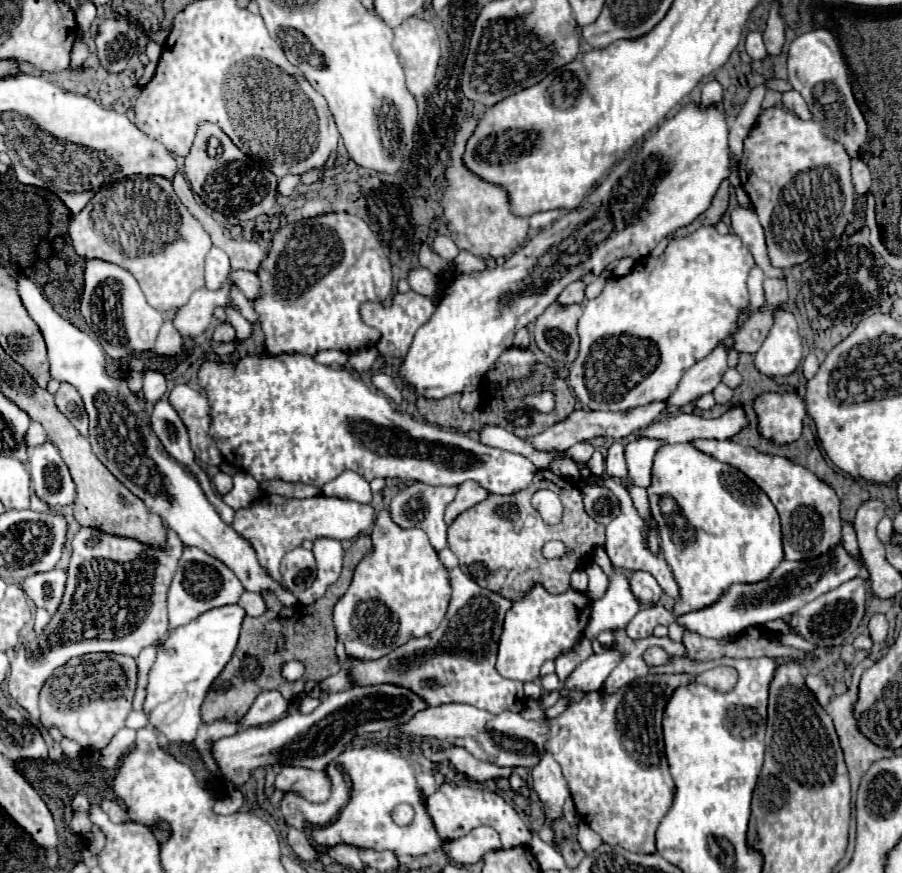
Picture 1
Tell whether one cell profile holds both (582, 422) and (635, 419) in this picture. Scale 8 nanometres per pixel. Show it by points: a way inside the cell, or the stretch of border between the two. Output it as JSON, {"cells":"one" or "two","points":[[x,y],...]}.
{"cells":"one","points":[[608,419]]}

